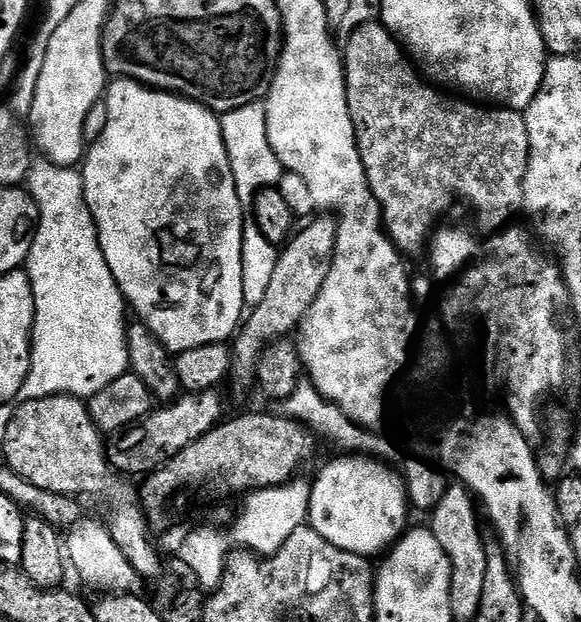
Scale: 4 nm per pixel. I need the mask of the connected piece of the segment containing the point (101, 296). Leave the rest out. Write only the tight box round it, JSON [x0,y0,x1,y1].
[17,158,130,400]

